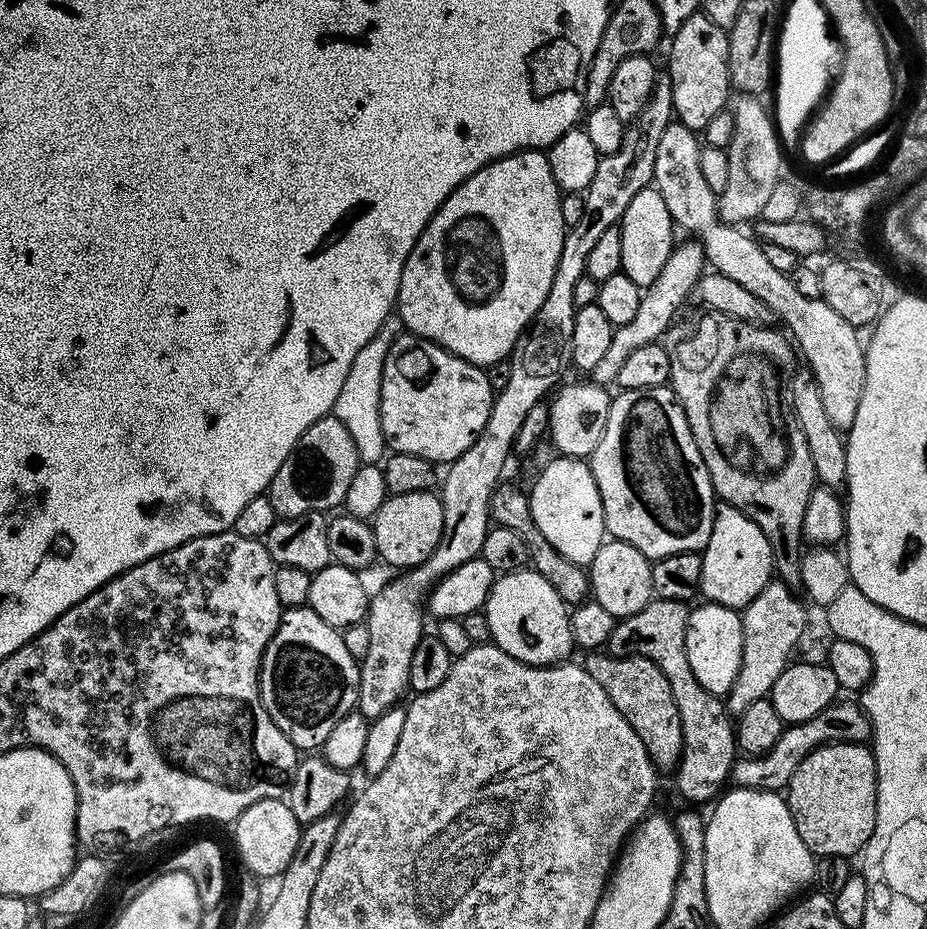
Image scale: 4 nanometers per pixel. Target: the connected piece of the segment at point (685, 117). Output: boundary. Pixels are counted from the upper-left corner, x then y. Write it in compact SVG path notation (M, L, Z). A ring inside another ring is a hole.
M703 11L694 13L677 32L671 33L672 45L668 48L668 68L666 75L670 78L672 91L672 110L675 119L684 124L690 131L700 134L706 126L710 126L714 114L725 111L729 107L728 92L730 81L728 78L728 34L722 26L714 26L710 18L704 16Z

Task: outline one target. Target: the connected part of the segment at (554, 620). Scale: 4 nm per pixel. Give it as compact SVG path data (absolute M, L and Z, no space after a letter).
M531 570L497 575L483 606L484 617L490 622L491 643L496 644L506 654L518 658L523 664L547 666L569 659L574 652L572 631L568 621L570 612L564 599L542 578L542 574Z

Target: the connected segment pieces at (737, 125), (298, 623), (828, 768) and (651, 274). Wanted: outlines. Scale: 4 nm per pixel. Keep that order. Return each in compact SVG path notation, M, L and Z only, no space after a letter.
M741 95L740 101L731 109L734 114L734 138L726 149L730 174L726 180L726 190L719 193L718 207L720 219L725 224L744 226L763 217L770 194L782 183L780 176L780 143L777 125L773 117L760 105L754 96Z
M307 606L281 611L278 630L270 638L260 663L260 697L262 706L266 706L266 714L270 714L278 730L290 738L297 750L323 749L330 730L334 730L344 715L356 708L359 685L360 666L357 660L350 658L341 629L322 622L322 618Z
M823 744L802 758L802 766L794 770L786 789L788 809L794 818L798 838L806 842L813 856L847 856L863 853L876 821L876 759L871 747L863 744Z
M655 186L643 188L630 206L626 206L626 214L620 219L620 233L622 234L622 262L620 267L624 275L630 278L642 290L649 288L662 274L662 266L666 266L666 258L670 258L674 247L673 222L670 210L666 210L666 201Z

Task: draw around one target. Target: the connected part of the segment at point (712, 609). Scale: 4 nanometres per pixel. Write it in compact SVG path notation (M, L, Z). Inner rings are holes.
M700 602L695 607L688 613L686 626L686 658L690 658L690 670L694 670L694 678L698 678L706 690L715 696L727 697L742 666L741 613L711 602Z

